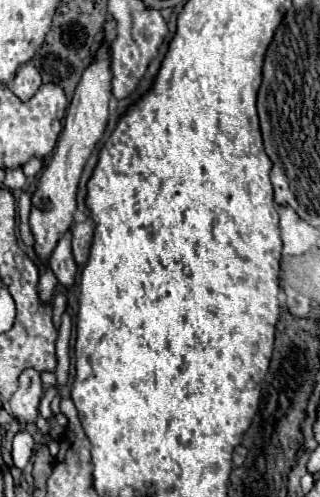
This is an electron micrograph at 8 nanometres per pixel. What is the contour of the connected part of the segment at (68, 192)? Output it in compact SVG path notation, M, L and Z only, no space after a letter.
M113 18L105 20L103 24L103 42L101 48L95 54L95 60L85 68L73 100L67 108L67 116L63 122L63 132L57 140L57 146L53 150L51 162L47 164L47 168L43 170L39 182L37 182L37 190L31 196L31 216L29 216L29 226L35 238L33 250L39 258L41 264L47 264L57 242L63 238L63 234L71 228L73 224L73 212L77 208L75 196L77 196L77 184L79 184L79 176L81 170L87 162L87 158L91 156L91 150L95 148L95 144L101 140L105 126L107 126L107 116L109 116L109 98L111 98L111 80L113 80L113 72L111 72L111 44L117 38L117 22Z

